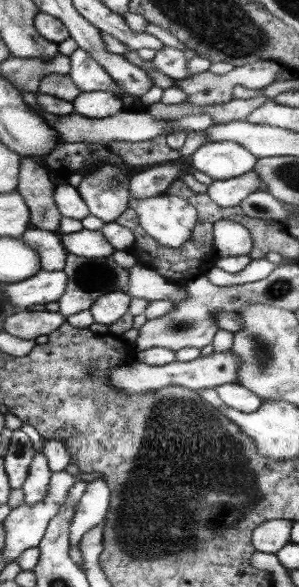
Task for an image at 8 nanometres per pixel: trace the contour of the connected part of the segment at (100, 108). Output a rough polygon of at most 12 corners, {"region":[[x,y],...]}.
{"region":[[110,91],[80,92],[76,114],[98,119],[126,109]]}

